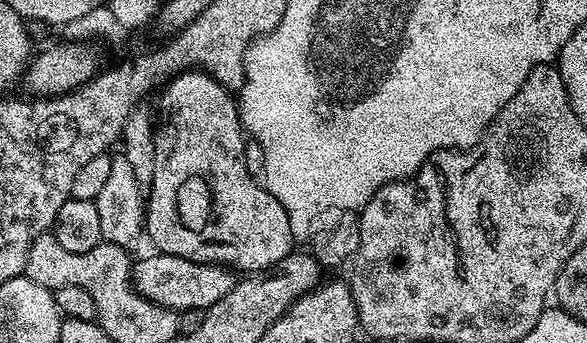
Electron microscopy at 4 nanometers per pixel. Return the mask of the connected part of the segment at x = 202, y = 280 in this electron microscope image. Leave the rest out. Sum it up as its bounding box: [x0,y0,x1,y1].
[131,254,238,313]

